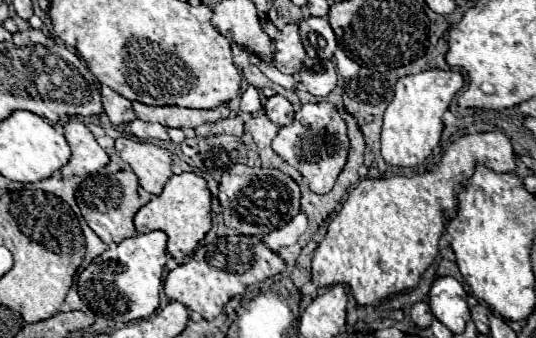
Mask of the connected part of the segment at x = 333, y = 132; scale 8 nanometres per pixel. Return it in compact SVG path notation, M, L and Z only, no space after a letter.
M322 101L322 103L302 105L300 111L296 111L294 121L286 127L280 127L278 135L272 141L272 147L286 163L290 163L302 173L302 177L308 181L314 193L322 195L334 187L336 177L346 165L350 141L346 135L346 125L338 115L338 111L334 109L334 105Z

